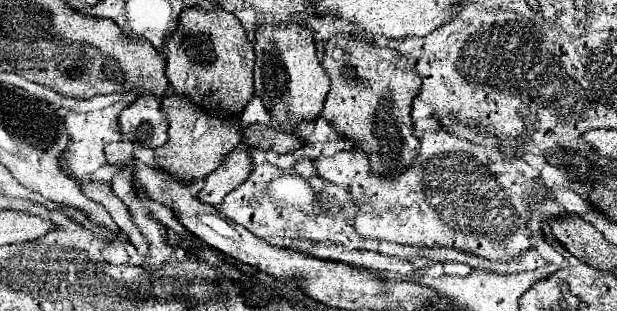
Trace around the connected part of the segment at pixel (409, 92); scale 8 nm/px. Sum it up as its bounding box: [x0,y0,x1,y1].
[323,31,421,175]

